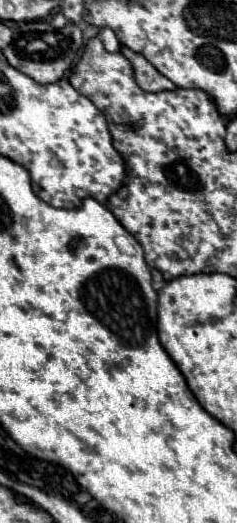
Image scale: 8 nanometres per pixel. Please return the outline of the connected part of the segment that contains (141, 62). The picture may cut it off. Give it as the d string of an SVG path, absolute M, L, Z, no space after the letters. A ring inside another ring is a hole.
M121 47L121 53L127 57L127 61L131 61L133 69L135 69L135 79L139 81L139 87L143 91L165 91L165 89L175 89L175 85L163 77L143 55L133 53L127 47Z

